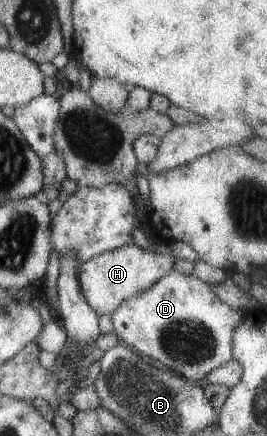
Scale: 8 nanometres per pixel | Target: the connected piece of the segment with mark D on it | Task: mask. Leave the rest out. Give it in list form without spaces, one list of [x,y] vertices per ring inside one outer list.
[[[170,269],[170,272],[145,291],[122,302],[111,314],[111,319],[118,338],[145,359],[162,368],[170,369],[191,382],[203,383],[209,372],[233,358],[232,335],[243,319],[243,311],[224,304],[208,284],[194,273],[182,274]]]

